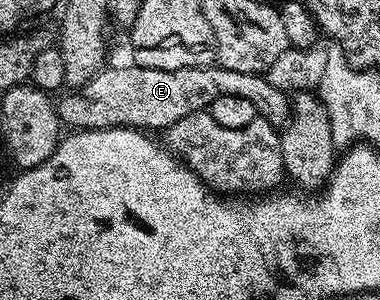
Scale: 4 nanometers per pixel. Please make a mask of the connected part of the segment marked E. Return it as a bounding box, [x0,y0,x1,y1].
[58,65,291,133]

